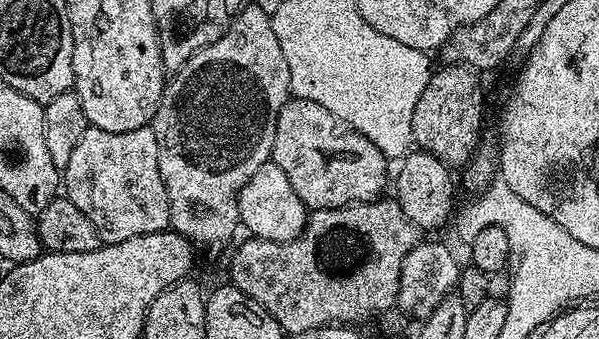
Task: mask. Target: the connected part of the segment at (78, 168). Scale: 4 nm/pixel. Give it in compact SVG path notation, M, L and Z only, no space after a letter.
M87 125L66 165L64 194L92 220L92 228L96 228L103 244L167 229L170 205L160 176L153 125L141 126L132 132L104 132L104 128Z

